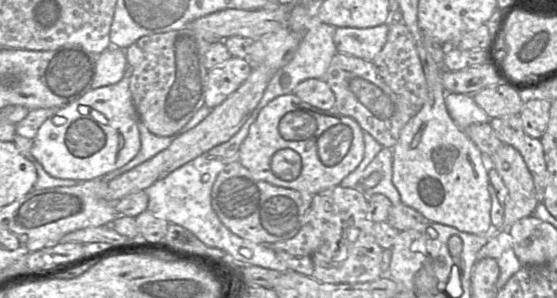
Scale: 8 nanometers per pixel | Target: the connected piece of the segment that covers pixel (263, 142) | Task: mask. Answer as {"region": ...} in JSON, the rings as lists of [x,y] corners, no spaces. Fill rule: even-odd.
{"region":[[[294,93],[271,100],[249,128],[238,161],[259,180],[315,195],[335,187],[364,157],[363,130],[351,117],[303,102]]]}

